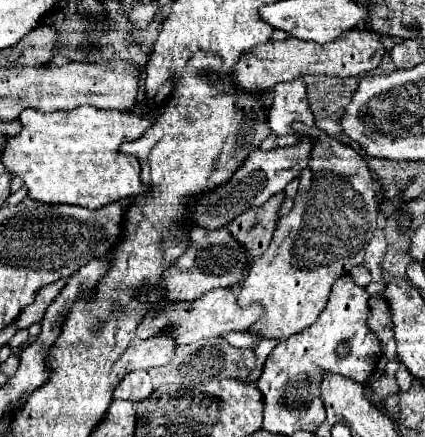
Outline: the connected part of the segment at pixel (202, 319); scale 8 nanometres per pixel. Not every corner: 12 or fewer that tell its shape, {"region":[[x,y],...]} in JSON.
{"region":[[218,288],[142,318],[138,338],[170,332],[176,346],[246,332],[258,304]]}

